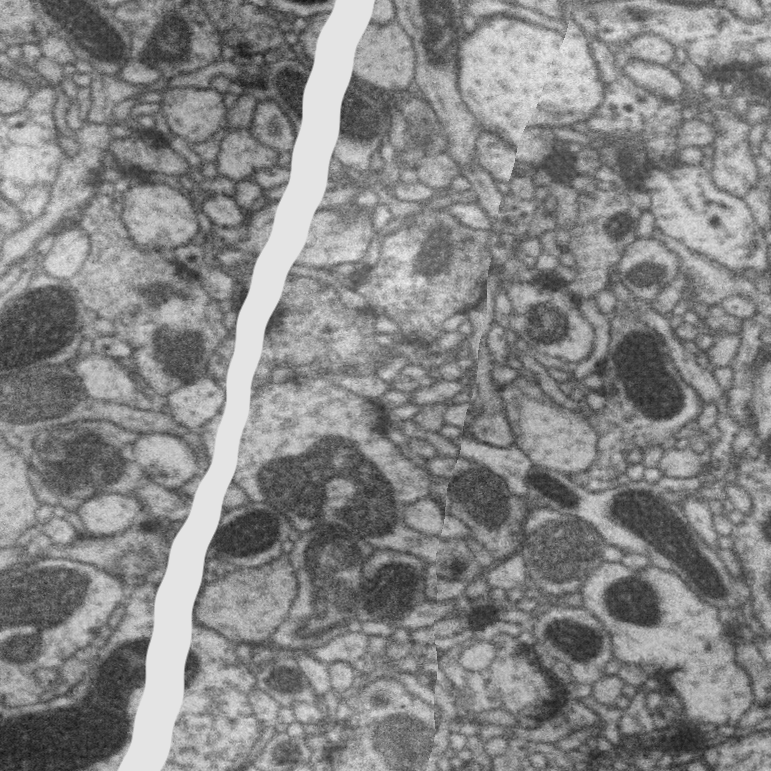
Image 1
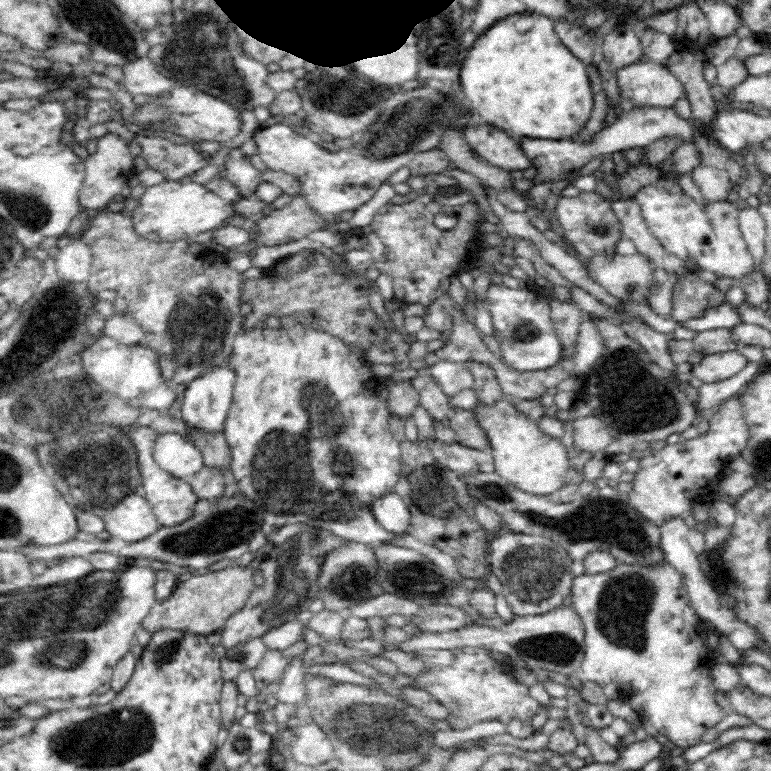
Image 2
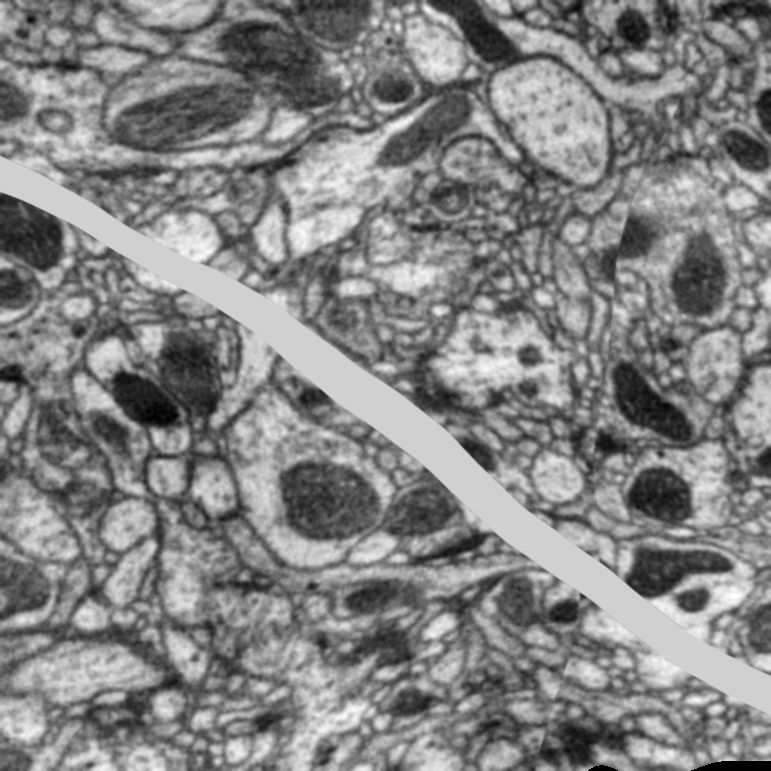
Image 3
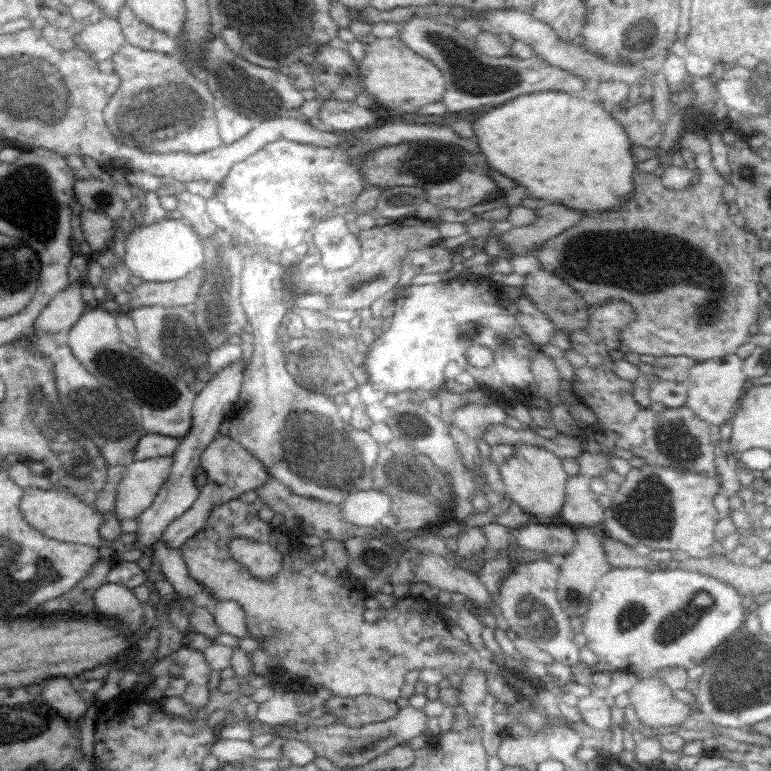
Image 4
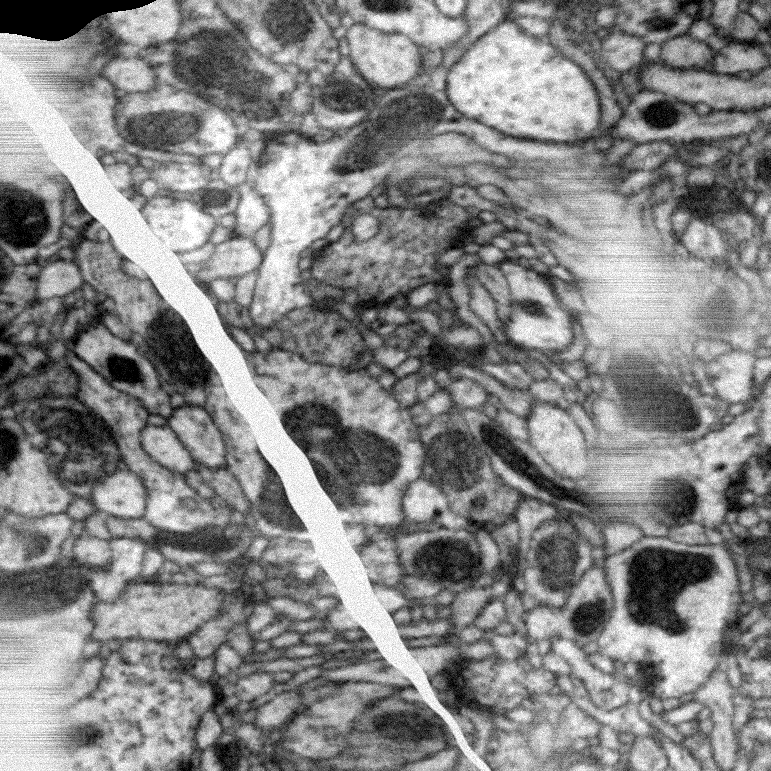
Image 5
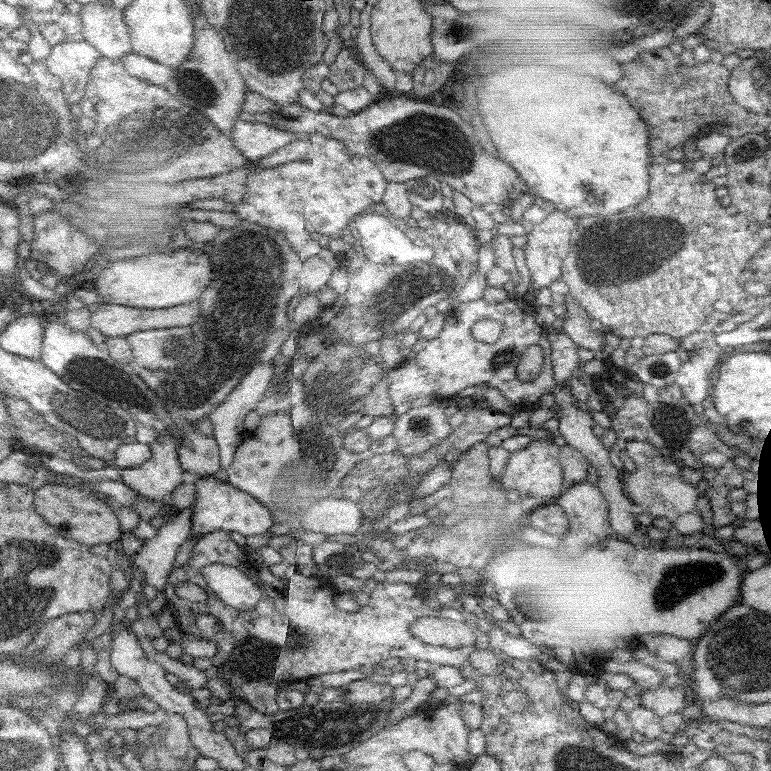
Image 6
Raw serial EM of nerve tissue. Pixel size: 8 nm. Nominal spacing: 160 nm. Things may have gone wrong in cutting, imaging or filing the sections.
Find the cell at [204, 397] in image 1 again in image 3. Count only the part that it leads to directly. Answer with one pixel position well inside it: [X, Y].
[210, 483]

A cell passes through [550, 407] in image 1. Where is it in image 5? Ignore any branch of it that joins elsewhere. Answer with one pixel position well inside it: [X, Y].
[561, 441]

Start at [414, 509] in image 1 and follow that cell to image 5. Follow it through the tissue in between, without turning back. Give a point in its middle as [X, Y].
[423, 501]

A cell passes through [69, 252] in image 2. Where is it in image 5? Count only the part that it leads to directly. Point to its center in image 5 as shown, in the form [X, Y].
[63, 277]

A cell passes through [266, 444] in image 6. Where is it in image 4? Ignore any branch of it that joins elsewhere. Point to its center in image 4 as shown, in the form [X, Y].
[302, 438]

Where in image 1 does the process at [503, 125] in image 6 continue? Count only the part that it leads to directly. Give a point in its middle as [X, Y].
[525, 83]

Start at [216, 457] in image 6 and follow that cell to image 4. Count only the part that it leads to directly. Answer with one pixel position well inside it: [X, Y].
[167, 404]

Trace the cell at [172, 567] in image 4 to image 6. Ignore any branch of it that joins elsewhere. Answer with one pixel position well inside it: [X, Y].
[157, 560]

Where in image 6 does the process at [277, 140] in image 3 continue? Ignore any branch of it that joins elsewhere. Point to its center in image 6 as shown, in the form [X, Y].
[255, 141]

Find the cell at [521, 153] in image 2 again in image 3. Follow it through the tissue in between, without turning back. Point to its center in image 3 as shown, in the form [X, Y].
[477, 162]

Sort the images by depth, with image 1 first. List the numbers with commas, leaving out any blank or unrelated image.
1, 2, 5, 3, 4, 6

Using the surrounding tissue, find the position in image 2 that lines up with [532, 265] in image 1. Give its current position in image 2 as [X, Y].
[515, 264]

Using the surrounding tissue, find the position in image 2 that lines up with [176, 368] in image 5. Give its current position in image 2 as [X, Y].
[192, 352]

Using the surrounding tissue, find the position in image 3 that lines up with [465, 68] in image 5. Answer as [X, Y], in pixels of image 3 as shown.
[500, 62]

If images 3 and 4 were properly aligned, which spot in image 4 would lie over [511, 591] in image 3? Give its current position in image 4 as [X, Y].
[519, 582]

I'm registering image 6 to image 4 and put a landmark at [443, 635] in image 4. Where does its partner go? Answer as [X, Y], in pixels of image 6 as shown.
[430, 616]

